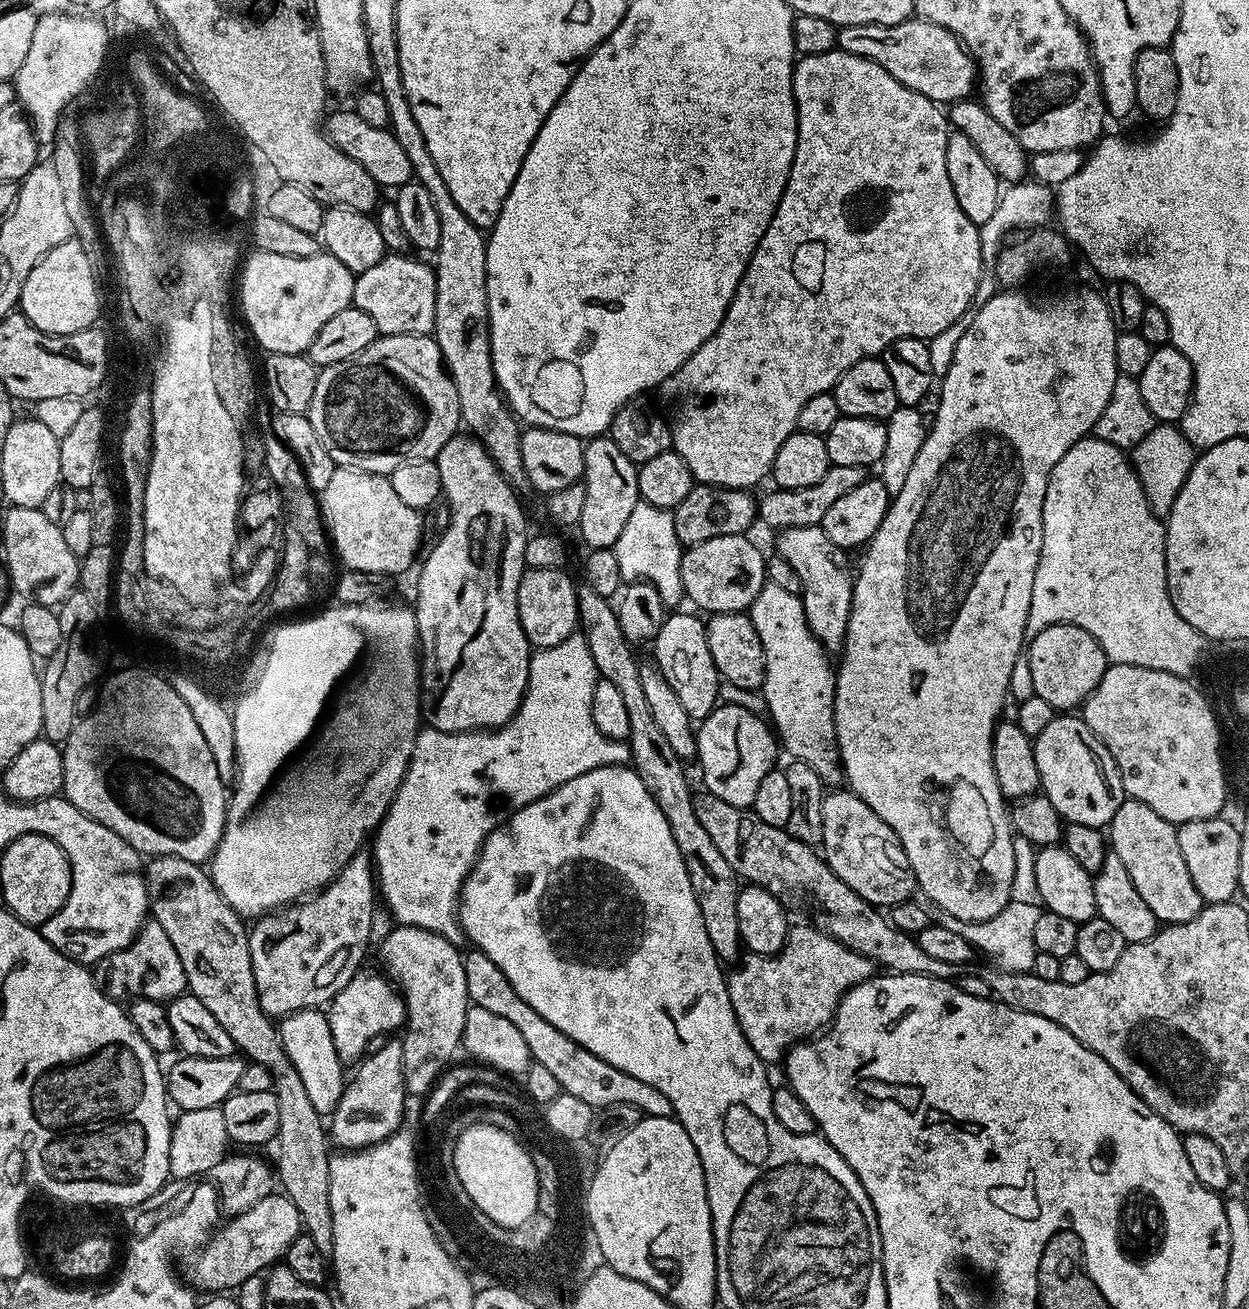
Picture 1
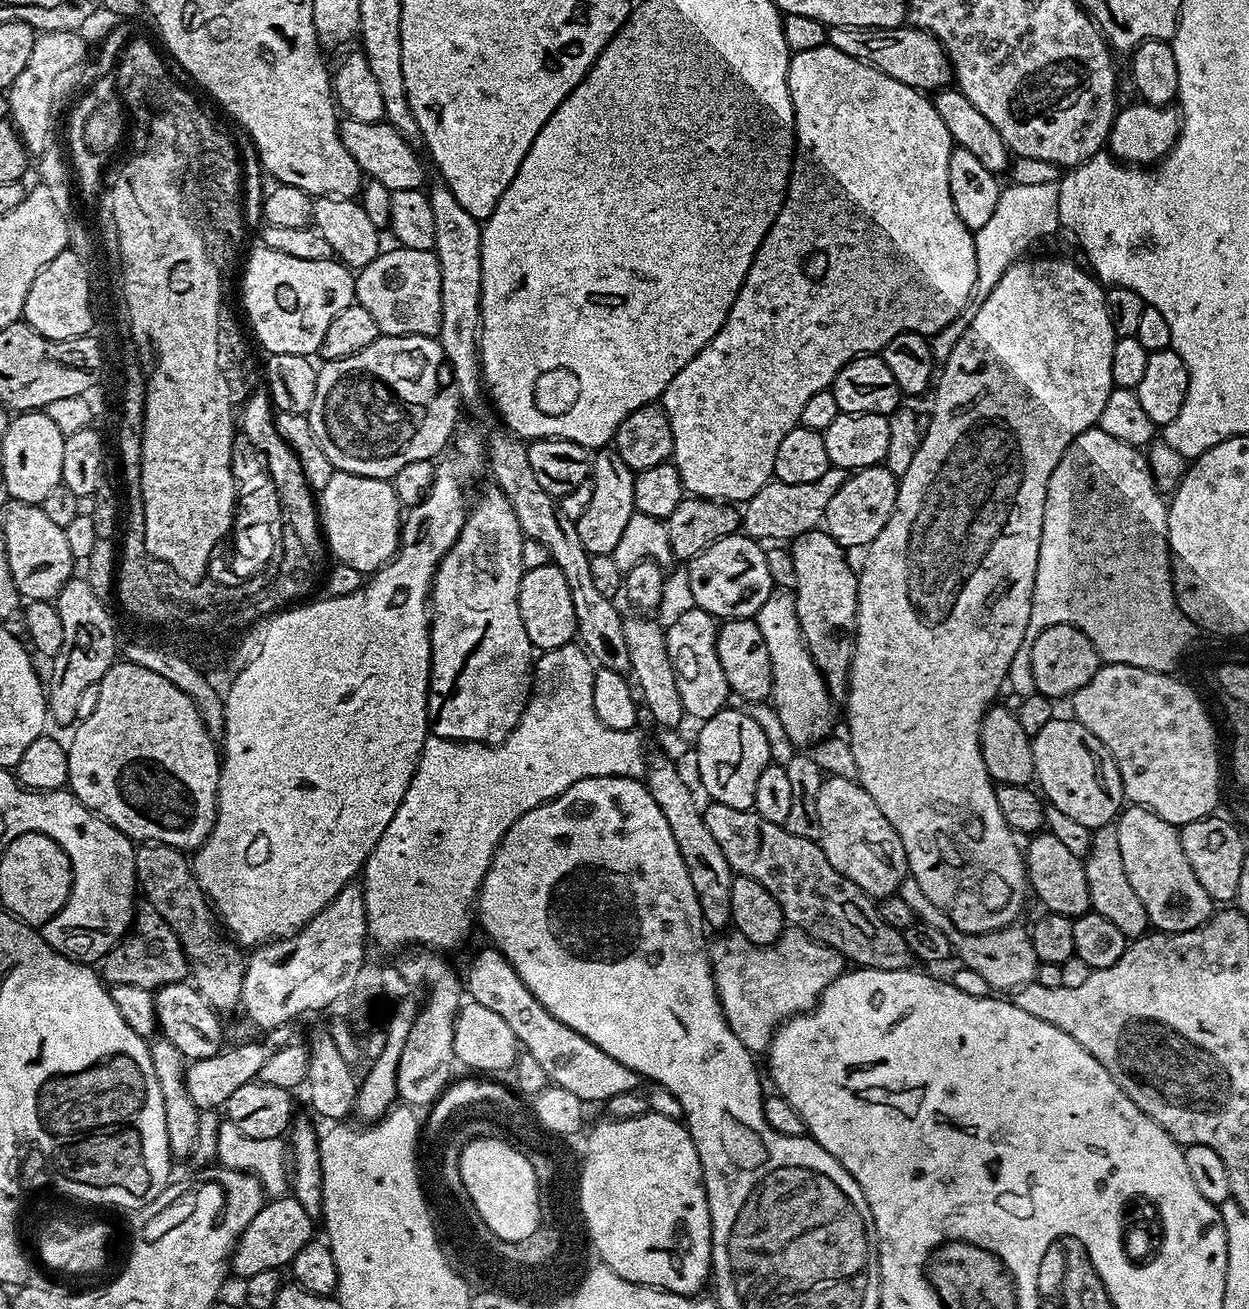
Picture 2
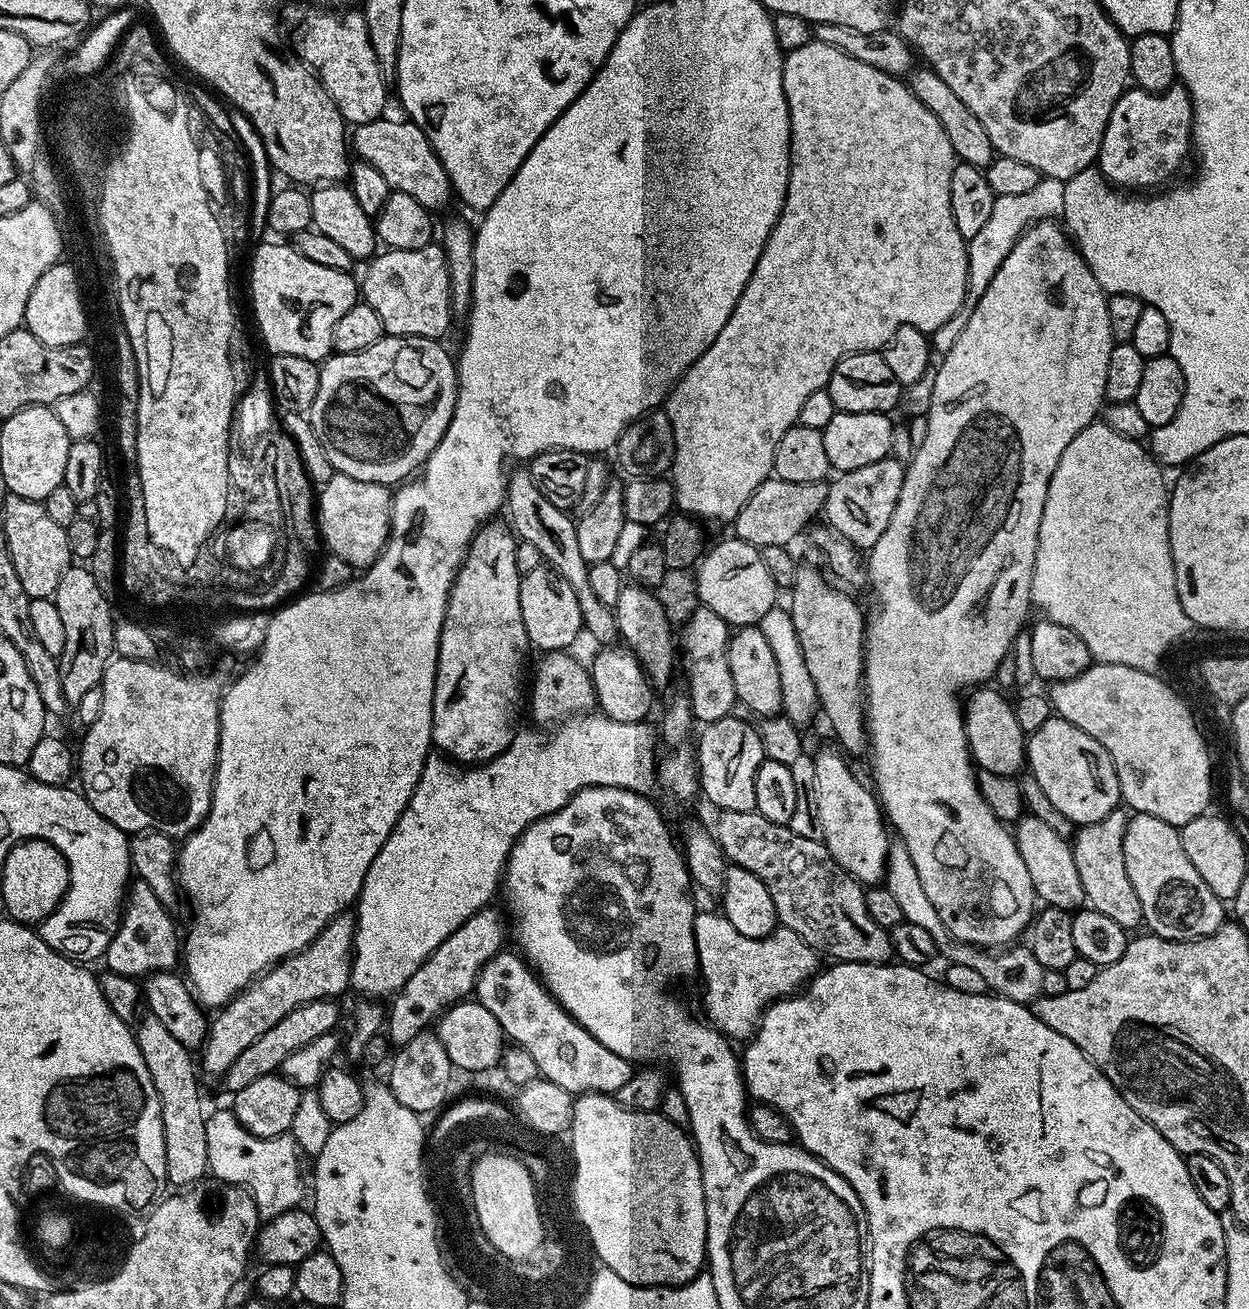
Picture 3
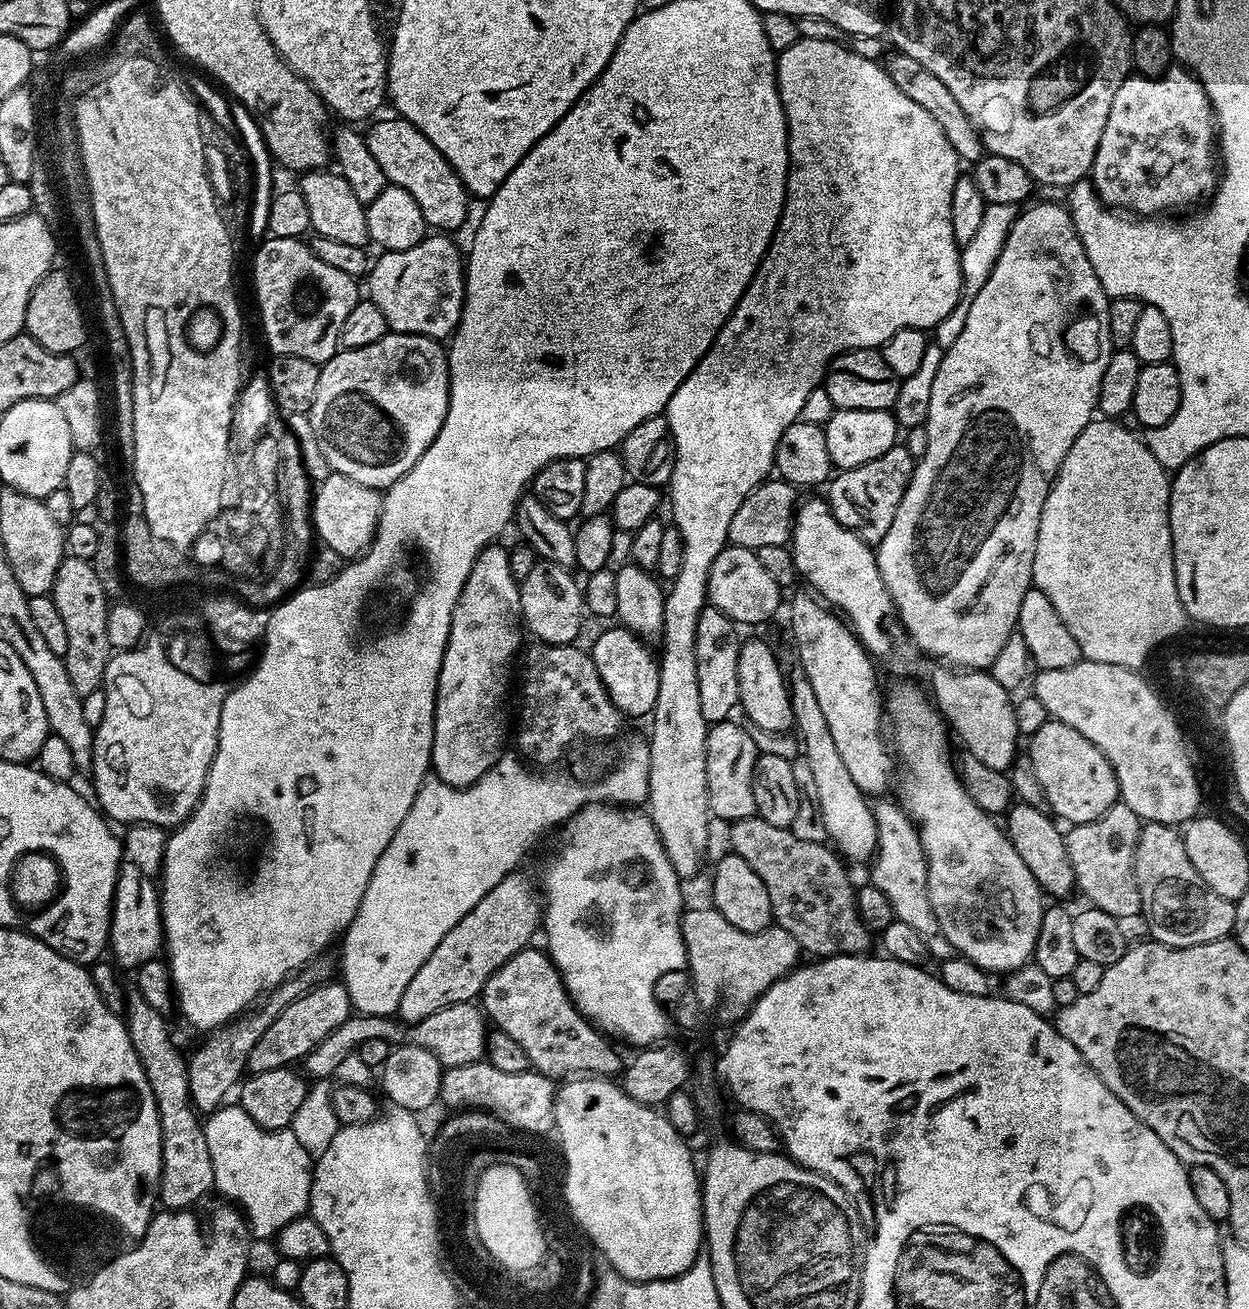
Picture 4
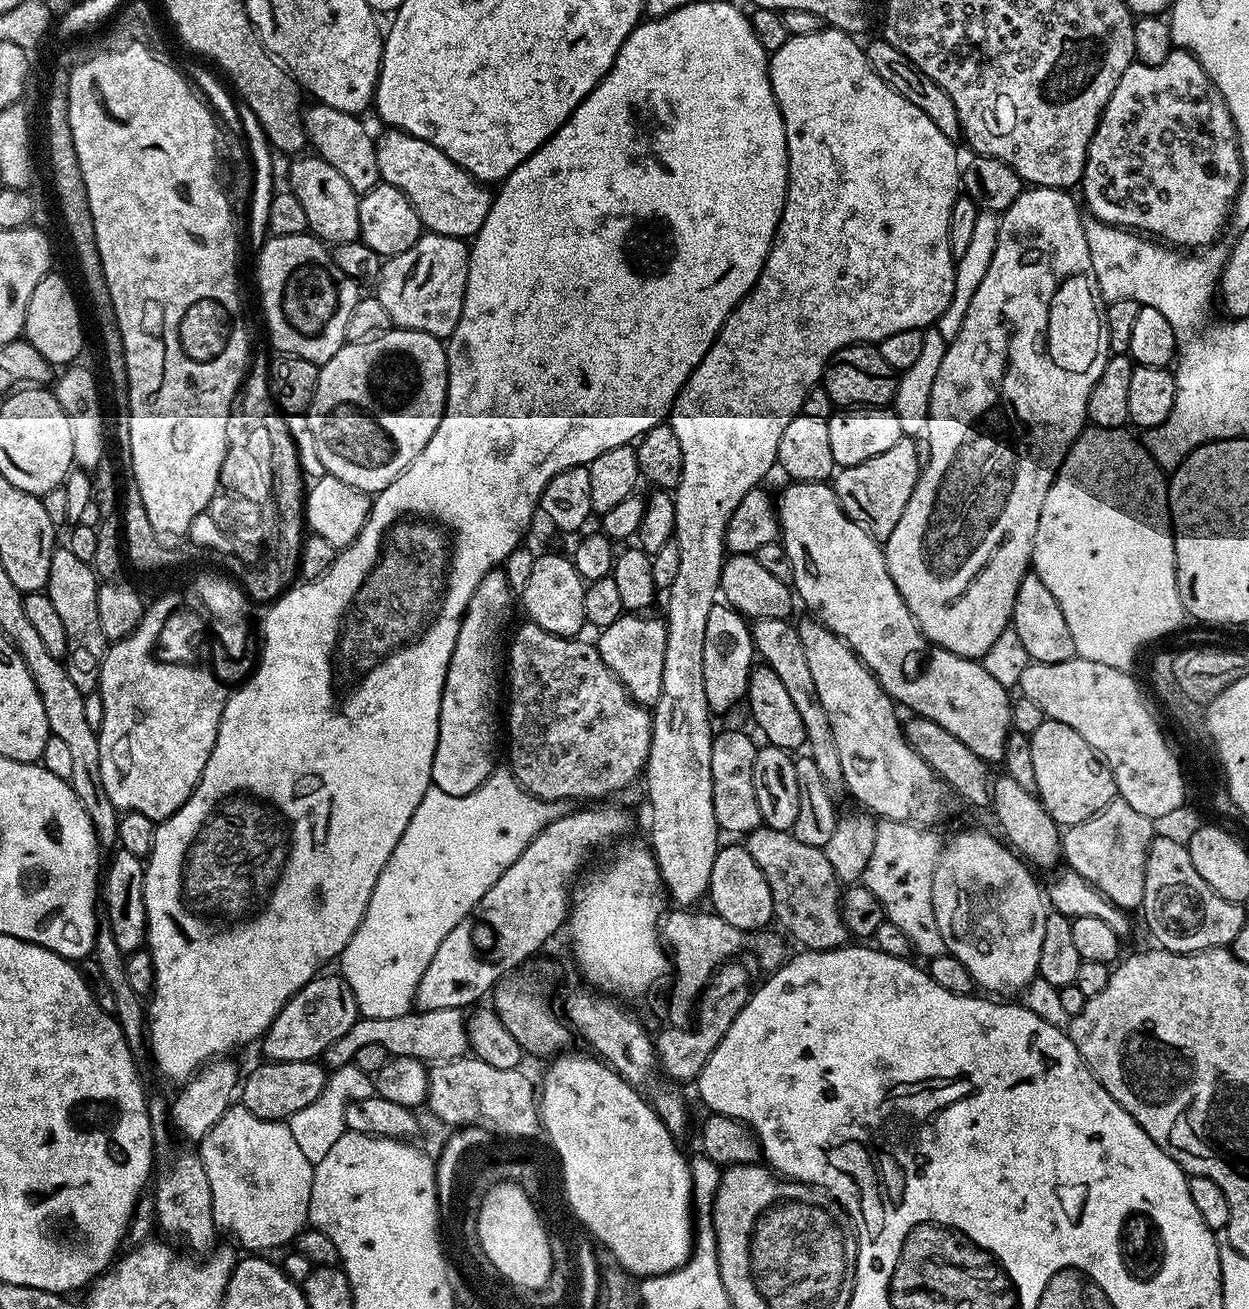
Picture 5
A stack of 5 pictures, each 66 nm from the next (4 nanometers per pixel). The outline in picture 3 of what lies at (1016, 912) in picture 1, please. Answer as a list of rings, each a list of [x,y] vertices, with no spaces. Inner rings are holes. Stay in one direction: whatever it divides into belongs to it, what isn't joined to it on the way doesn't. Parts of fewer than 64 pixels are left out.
[[[892,842],[888,845],[888,870],[886,873],[886,887],[890,890],[890,894],[894,894],[895,900],[898,902],[898,907],[901,908],[902,914],[904,915],[905,921],[909,924],[913,924],[914,926],[922,926],[922,930],[926,930],[926,934],[930,934],[930,938],[934,938],[934,944],[936,946],[937,953],[942,957],[945,956],[945,961],[948,964],[957,964],[958,966],[970,966],[973,970],[978,970],[978,974],[982,974],[982,978],[986,978],[986,986],[989,990],[991,990],[995,995],[1005,996],[1007,1000],[1013,1000],[1014,1002],[1018,1002],[1019,1004],[1023,1004],[1025,1006],[1031,1005],[1032,1001],[1036,1000],[1042,994],[1042,980],[1043,980],[1043,972],[1044,967],[1038,962],[1038,958],[1034,958],[1034,954],[1027,946],[1008,946],[1003,950],[982,950],[980,945],[971,944],[970,942],[962,942],[958,938],[954,938],[949,932],[946,930],[946,922],[942,922],[942,918],[938,918],[938,910],[934,906],[934,902],[930,902],[930,898],[926,898],[926,890],[922,890],[922,882],[918,878],[918,870],[914,868],[914,858],[910,858],[910,850],[906,848],[903,842]]]

